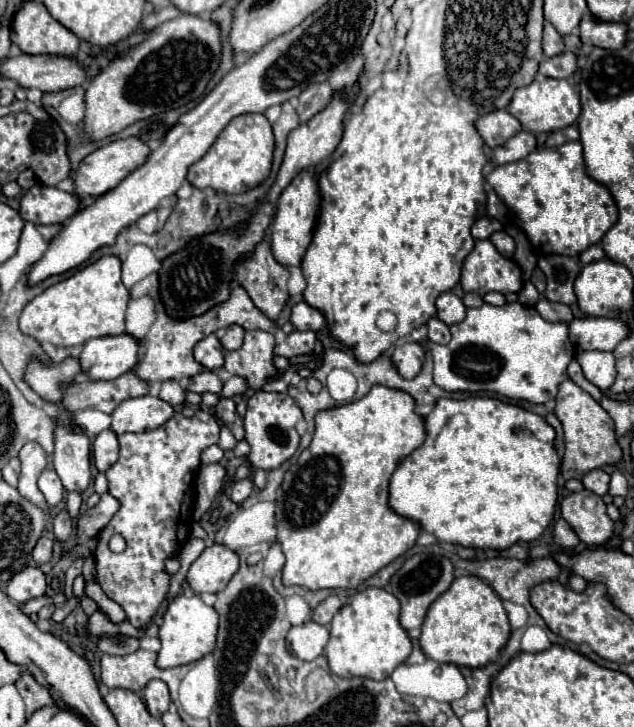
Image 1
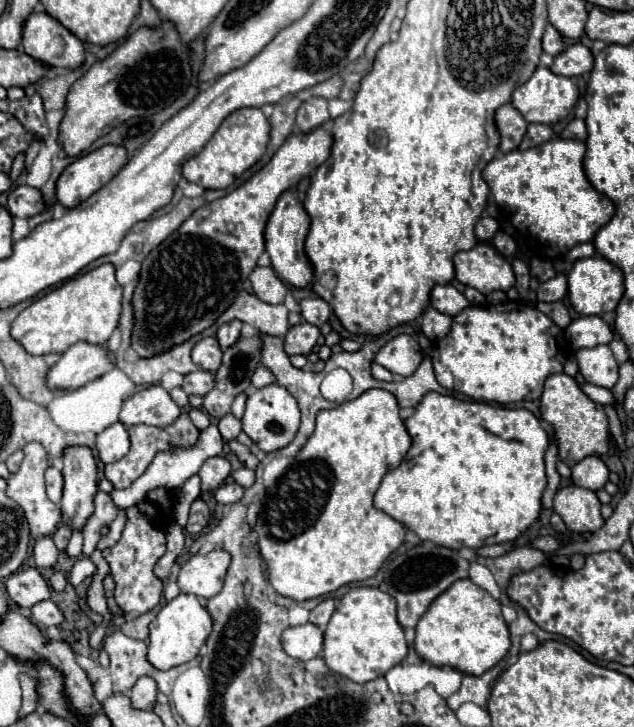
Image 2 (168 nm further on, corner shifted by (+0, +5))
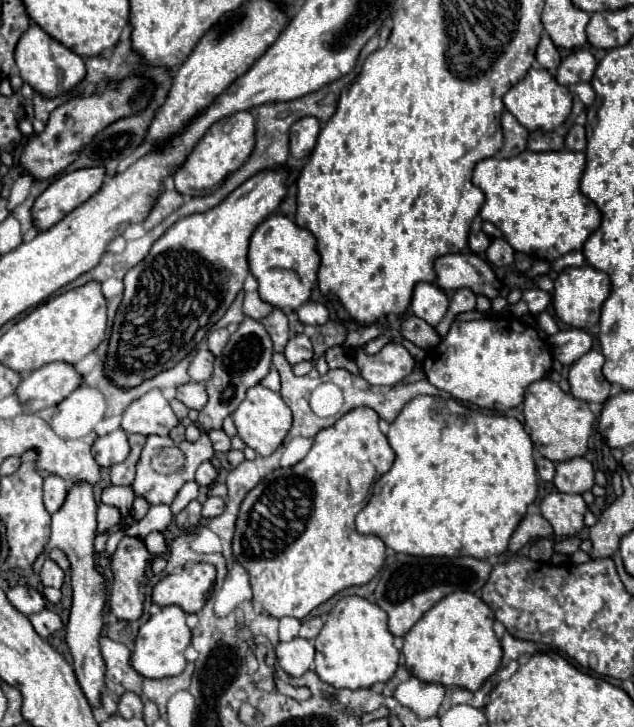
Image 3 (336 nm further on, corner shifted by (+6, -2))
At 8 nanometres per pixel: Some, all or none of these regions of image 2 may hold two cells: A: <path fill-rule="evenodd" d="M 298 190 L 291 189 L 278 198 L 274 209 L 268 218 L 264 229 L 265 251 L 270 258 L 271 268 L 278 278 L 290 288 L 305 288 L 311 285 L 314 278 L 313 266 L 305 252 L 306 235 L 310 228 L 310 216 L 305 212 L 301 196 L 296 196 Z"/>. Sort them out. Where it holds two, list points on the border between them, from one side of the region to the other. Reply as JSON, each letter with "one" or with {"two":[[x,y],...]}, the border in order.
{"A":"one"}

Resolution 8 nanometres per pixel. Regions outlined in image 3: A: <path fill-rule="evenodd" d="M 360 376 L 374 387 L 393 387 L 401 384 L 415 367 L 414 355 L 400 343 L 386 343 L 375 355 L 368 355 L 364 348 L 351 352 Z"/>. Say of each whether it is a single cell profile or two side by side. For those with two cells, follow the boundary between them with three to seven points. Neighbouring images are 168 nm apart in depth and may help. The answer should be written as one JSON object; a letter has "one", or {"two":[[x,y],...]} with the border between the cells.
{"A":"one"}

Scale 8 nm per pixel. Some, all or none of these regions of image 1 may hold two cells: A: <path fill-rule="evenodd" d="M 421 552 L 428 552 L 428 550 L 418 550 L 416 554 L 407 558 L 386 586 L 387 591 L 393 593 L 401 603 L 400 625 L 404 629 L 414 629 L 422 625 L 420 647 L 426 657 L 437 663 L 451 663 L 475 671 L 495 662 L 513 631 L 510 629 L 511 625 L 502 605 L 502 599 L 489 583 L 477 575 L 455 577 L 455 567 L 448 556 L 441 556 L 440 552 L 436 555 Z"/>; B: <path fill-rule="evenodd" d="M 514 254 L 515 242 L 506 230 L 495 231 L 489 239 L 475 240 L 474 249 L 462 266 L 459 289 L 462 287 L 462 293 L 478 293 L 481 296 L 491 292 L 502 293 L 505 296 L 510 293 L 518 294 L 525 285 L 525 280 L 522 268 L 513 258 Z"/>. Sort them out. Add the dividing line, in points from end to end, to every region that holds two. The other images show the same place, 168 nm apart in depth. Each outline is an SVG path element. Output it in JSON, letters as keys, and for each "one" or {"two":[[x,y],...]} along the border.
{"A":{"two":[[455,577],[449,586],[431,603],[422,624]]},"B":{"two":[[489,239],[501,253],[512,258]]}}

